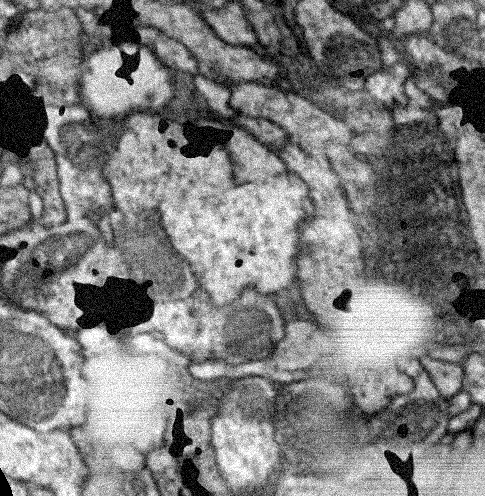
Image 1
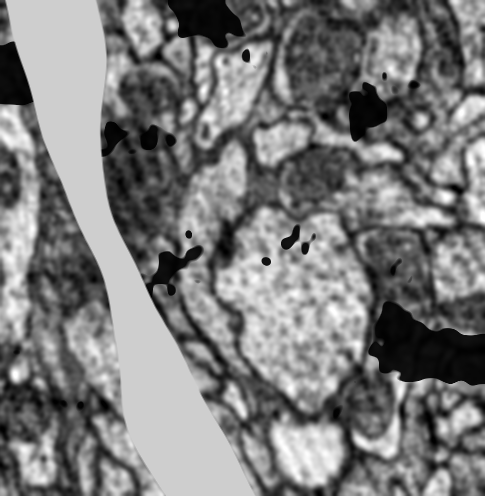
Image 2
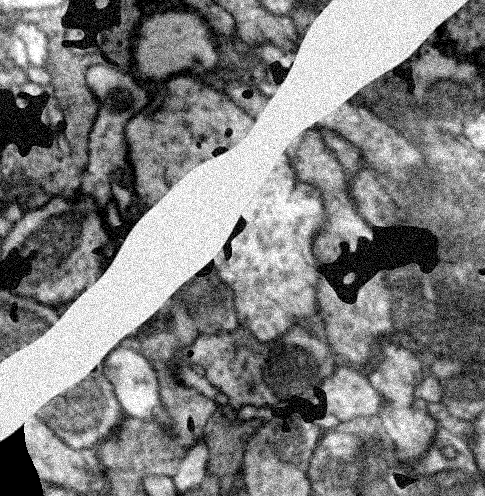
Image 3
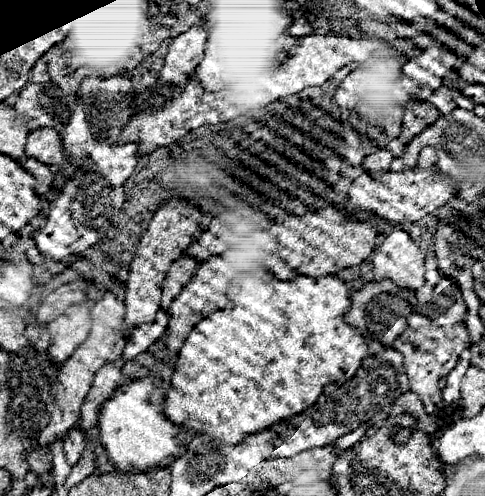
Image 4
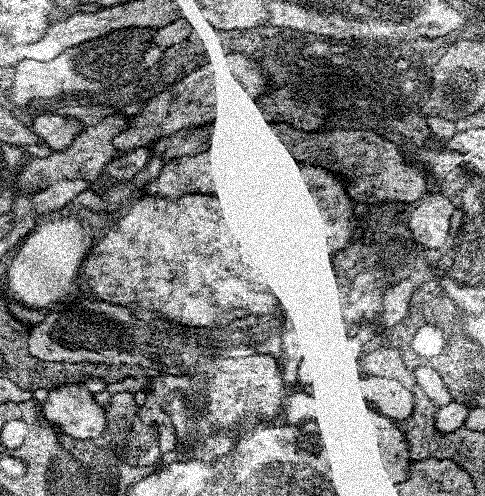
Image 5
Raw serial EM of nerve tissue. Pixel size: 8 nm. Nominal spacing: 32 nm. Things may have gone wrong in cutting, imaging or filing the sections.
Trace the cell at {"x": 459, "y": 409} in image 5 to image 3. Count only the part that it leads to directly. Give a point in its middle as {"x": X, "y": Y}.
{"x": 159, "y": 487}

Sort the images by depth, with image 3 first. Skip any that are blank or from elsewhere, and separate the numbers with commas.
3, 4, 1, 2, 5

